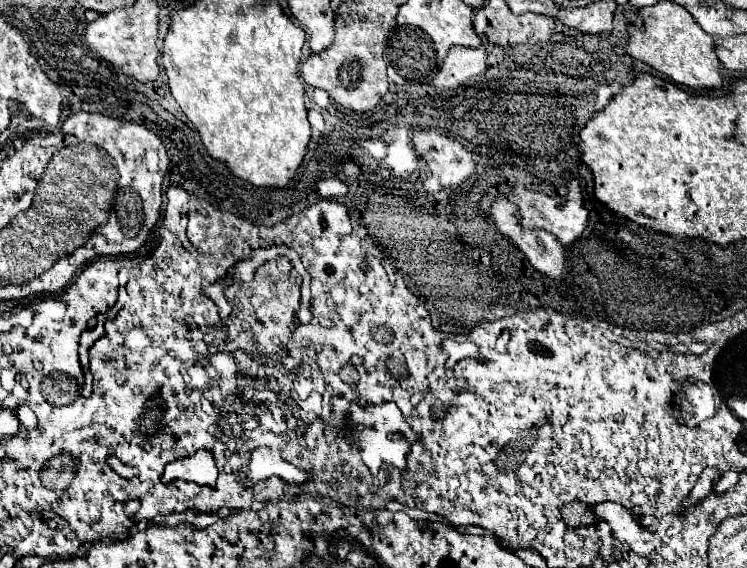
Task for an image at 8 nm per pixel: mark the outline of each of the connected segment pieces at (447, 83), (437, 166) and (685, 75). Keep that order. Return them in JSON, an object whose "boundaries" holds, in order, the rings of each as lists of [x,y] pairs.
{"boundaries":[[[[452,47],[444,59],[440,73],[434,77],[432,87],[436,89],[456,89],[464,85],[464,79],[472,79],[486,69],[486,47],[478,49]]],[[[416,131],[414,145],[420,157],[426,159],[432,175],[440,179],[442,187],[460,189],[475,173],[476,161],[456,139],[436,131]]],[[[660,1],[652,7],[642,7],[640,17],[644,21],[644,29],[628,25],[630,39],[626,45],[626,53],[630,57],[644,61],[678,85],[690,89],[722,89],[722,63],[716,55],[714,37],[706,35],[682,5]]]]}

